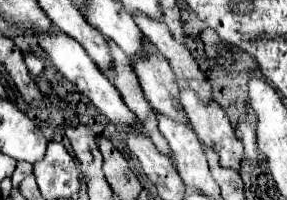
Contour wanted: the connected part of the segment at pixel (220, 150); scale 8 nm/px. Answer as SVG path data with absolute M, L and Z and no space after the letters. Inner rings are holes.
M187 87L181 89L181 103L187 111L189 123L193 125L199 141L211 147L219 155L221 167L229 167L239 171L239 163L243 157L243 145L235 137L235 131L229 123L229 117L217 103L201 103L193 91Z

